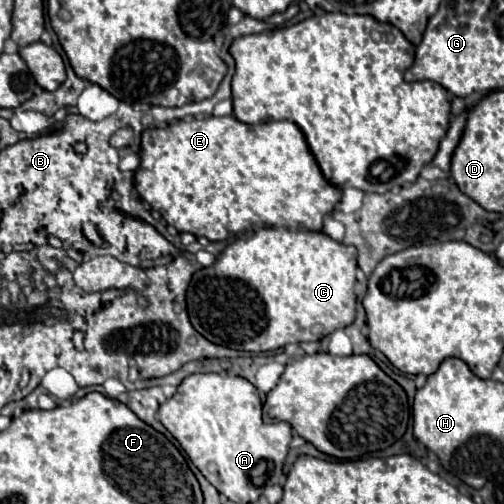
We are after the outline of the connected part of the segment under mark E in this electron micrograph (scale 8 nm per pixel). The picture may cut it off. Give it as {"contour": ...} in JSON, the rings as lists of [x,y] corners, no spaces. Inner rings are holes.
{"contour":[[[235,116],[177,120],[167,128],[143,130],[139,154],[141,162],[135,172],[135,190],[139,198],[177,232],[189,232],[211,242],[229,240],[239,230],[253,224],[283,226],[289,230],[321,230],[323,216],[339,202],[339,188],[323,178],[303,132],[297,124],[287,120],[257,126],[243,124]]]}

